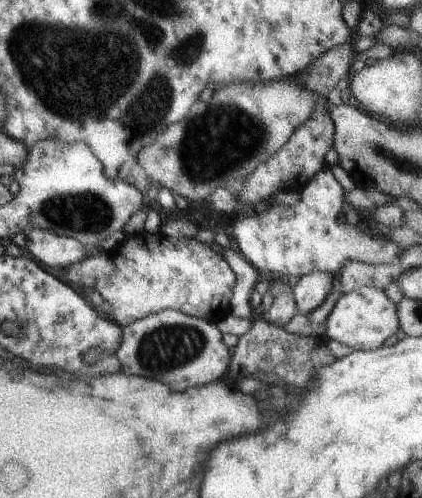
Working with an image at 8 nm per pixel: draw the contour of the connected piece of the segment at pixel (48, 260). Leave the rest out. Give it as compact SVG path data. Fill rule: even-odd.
M40 228L26 230L24 236L25 247L41 265L67 270L70 265L82 262L87 257L88 248L76 239L58 236Z

